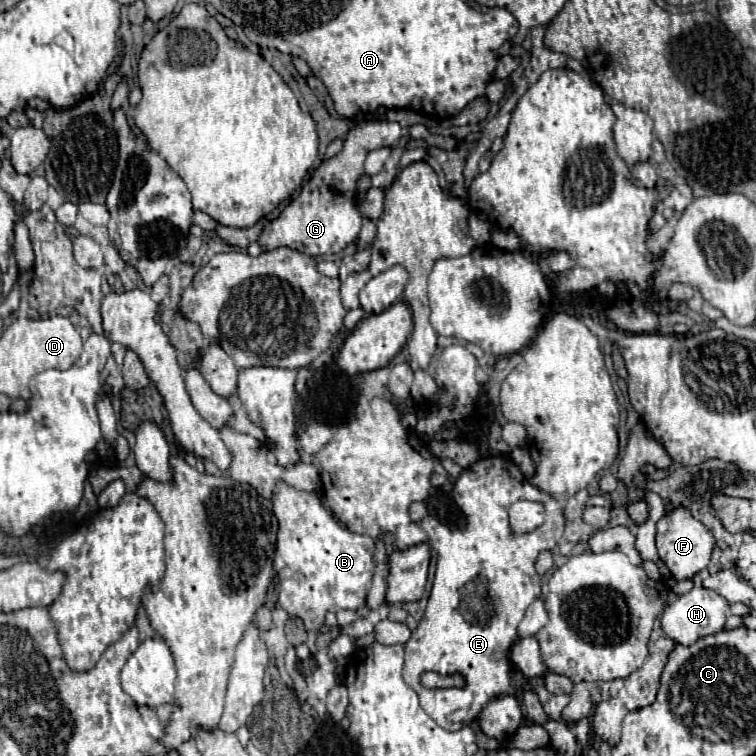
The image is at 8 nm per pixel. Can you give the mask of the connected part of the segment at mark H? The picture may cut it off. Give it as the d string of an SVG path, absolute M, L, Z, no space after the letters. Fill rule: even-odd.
M692 587L688 593L680 595L674 603L670 603L660 619L662 631L676 643L680 645L692 645L698 639L706 637L706 635L714 635L720 633L724 629L724 621L726 621L726 609L728 609L728 601L704 587Z

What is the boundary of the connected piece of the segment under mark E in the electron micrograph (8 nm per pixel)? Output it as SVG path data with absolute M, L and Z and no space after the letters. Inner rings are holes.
M506 457L478 459L472 467L462 471L454 483L452 495L456 505L466 515L466 527L462 527L462 531L450 529L436 517L426 517L420 521L420 527L428 535L428 545L438 551L438 565L424 617L406 643L404 661L406 683L418 693L422 709L426 709L426 713L444 729L446 695L450 695L450 713L466 707L472 721L490 699L512 693L508 651L512 641L518 639L516 627L522 621L528 605L540 597L540 577L534 569L534 561L542 551L554 549L564 533L562 503L534 487L522 475L520 467ZM522 499L542 503L546 509L546 521L534 533L522 535L520 543L508 543L508 507ZM474 581L486 583L486 595L492 605L492 615L482 621L466 621L460 611L460 593ZM424 671L436 671L440 675L462 673L468 685L464 689L426 689L420 683L420 675Z

